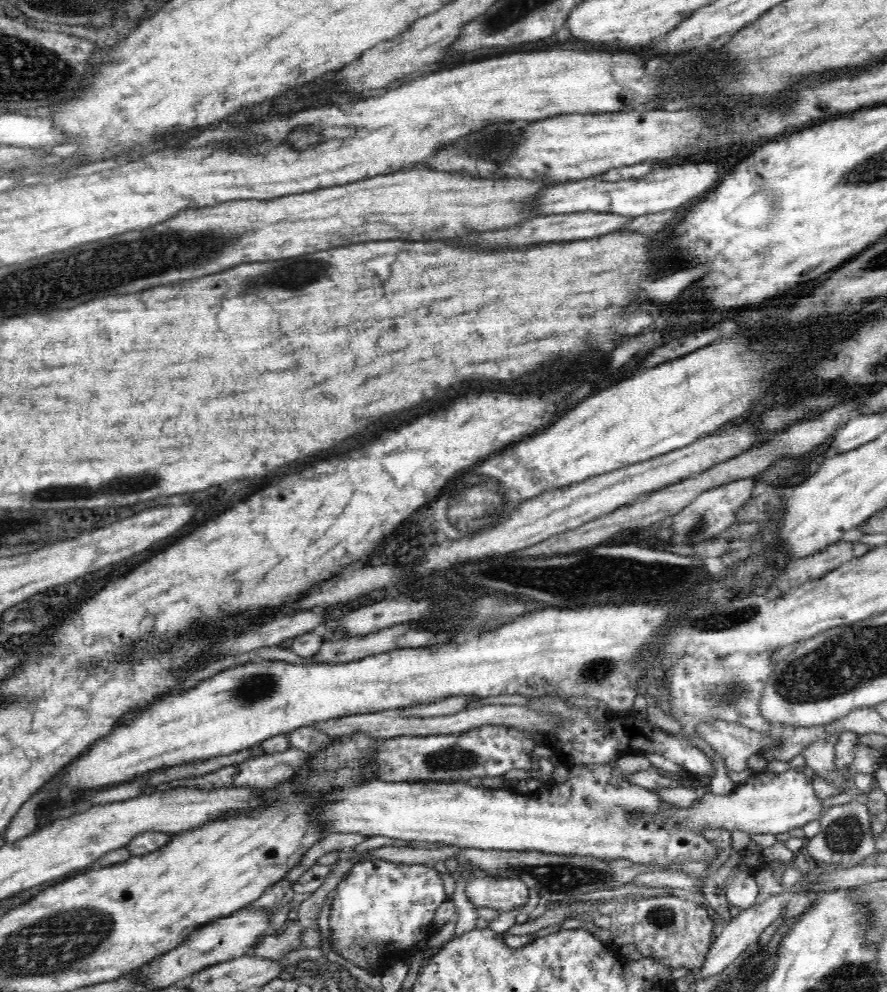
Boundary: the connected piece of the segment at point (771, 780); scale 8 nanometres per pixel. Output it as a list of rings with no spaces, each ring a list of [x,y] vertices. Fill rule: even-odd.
[[[788,770],[782,774],[769,772],[752,772],[746,782],[737,785],[735,791],[728,796],[720,796],[706,788],[704,795],[688,807],[668,805],[661,810],[663,820],[674,820],[675,824],[683,824],[694,832],[703,834],[708,828],[720,830],[742,830],[746,834],[780,834],[793,828],[804,828],[811,820],[821,818],[823,812],[822,799],[814,795],[813,777],[806,777],[802,772]]]

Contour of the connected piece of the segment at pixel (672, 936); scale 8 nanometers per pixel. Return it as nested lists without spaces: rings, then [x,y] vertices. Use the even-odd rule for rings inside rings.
[[[674,895],[644,897],[642,900],[628,900],[628,903],[614,903],[608,900],[607,904],[602,905],[584,905],[579,900],[576,901],[574,907],[563,907],[558,911],[548,910],[532,921],[521,919],[503,936],[530,935],[541,928],[561,924],[566,919],[578,919],[582,923],[592,922],[600,928],[610,929],[611,942],[617,947],[635,944],[642,956],[654,959],[656,963],[668,965],[672,970],[680,966],[702,969],[711,947],[714,920],[701,906]]]

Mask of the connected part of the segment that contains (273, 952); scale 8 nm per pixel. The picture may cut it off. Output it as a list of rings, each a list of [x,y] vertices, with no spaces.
[[[300,924],[288,925],[278,932],[270,932],[265,935],[259,945],[248,950],[247,954],[259,956],[268,960],[279,960],[291,950],[296,950],[301,945]]]

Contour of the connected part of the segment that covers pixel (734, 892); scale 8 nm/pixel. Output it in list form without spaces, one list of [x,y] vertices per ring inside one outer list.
[[[762,862],[758,867],[737,864],[733,868],[725,882],[727,901],[730,906],[744,911],[756,905],[759,888],[755,880],[755,873],[761,867],[766,866],[767,864]]]

